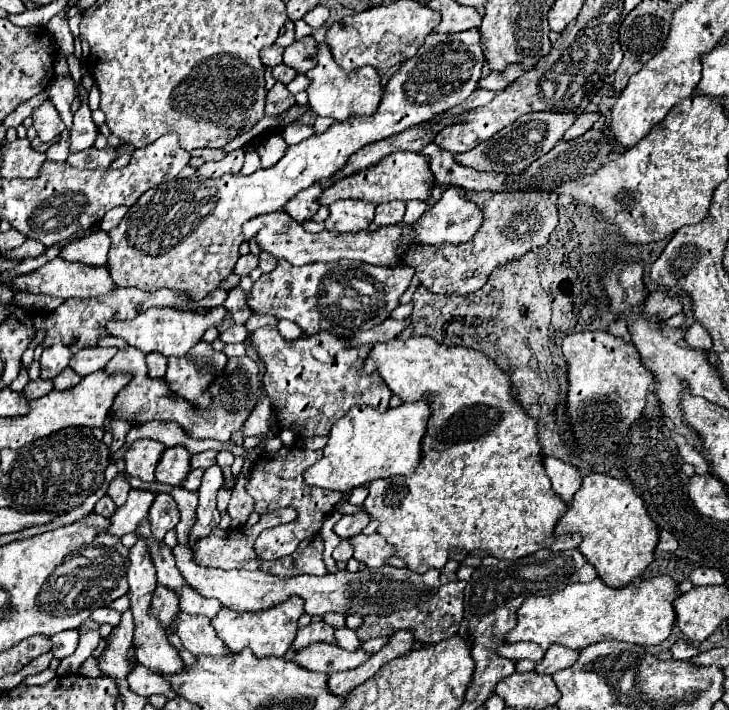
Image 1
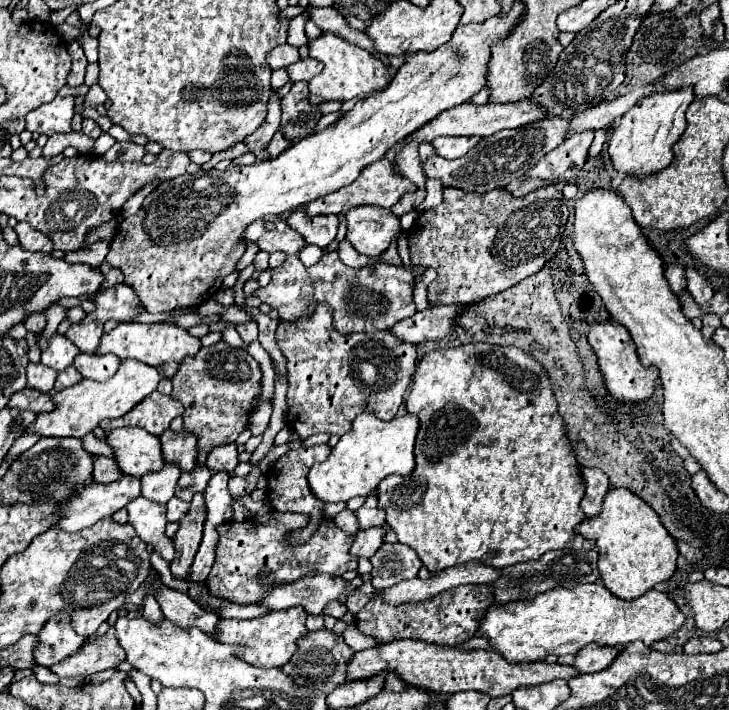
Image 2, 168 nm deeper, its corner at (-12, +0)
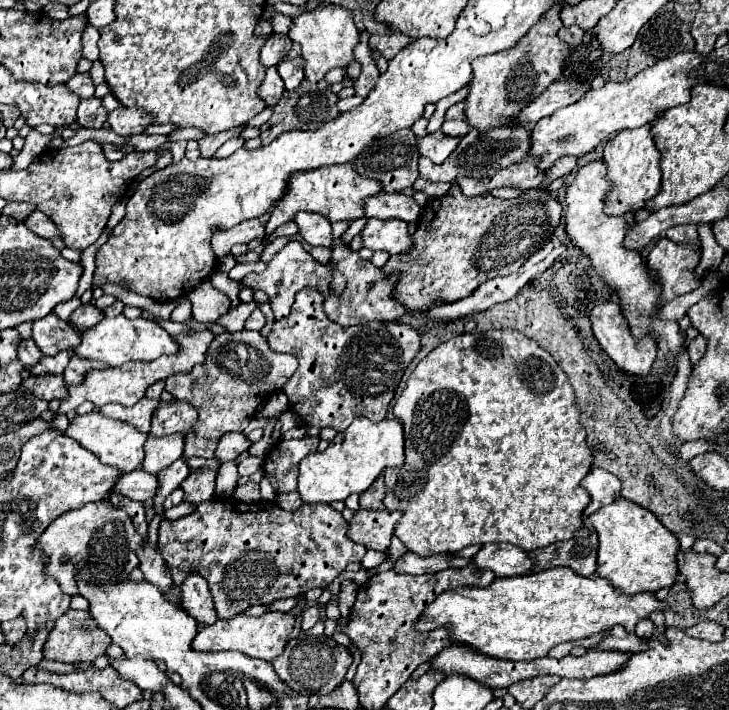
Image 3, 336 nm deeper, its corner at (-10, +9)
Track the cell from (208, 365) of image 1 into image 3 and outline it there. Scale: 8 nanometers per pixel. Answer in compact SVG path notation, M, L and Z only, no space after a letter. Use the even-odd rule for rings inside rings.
M240 330L214 336L206 352L206 360L190 370L190 374L172 374L166 380L166 390L180 402L190 404L198 412L198 422L186 434L184 458L200 456L214 458L218 440L226 432L242 432L252 420L256 408L272 394L282 390L288 378L298 368L298 362L290 354L270 350L260 332Z

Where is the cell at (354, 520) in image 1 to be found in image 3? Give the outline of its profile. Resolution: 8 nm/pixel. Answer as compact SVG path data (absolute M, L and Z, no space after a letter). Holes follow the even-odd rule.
M380 476L368 490L360 494L360 508L362 510L382 510L382 498L384 498L384 478Z

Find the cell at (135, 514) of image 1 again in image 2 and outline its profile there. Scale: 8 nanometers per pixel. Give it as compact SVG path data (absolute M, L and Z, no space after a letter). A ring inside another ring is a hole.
M164 463L160 471L152 471L142 477L142 495L150 501L168 503L168 499L172 499L174 495L180 473L182 473L180 467L172 463Z

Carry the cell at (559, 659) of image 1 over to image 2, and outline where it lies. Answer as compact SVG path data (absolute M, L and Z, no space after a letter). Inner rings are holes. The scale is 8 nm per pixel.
M596 643L588 645L578 651L574 667L580 673L596 673L596 671L608 667L612 663L612 659L616 659L616 655L620 655L620 651L622 651L620 647L598 647Z

